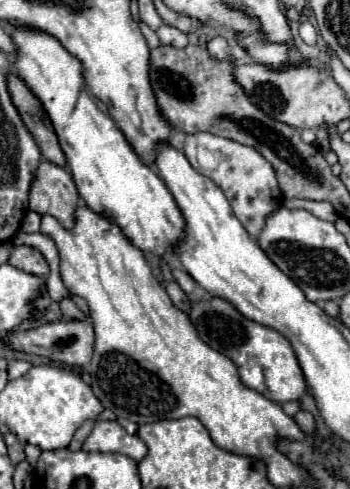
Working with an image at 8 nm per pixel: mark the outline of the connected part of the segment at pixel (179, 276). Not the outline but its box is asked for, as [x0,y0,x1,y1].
[173,268,195,294]

